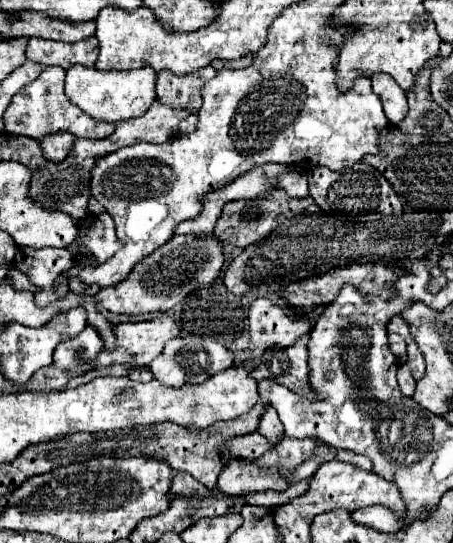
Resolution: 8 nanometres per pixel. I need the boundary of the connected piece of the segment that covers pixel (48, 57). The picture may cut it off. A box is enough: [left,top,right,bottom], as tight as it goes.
[27,35,99,69]

